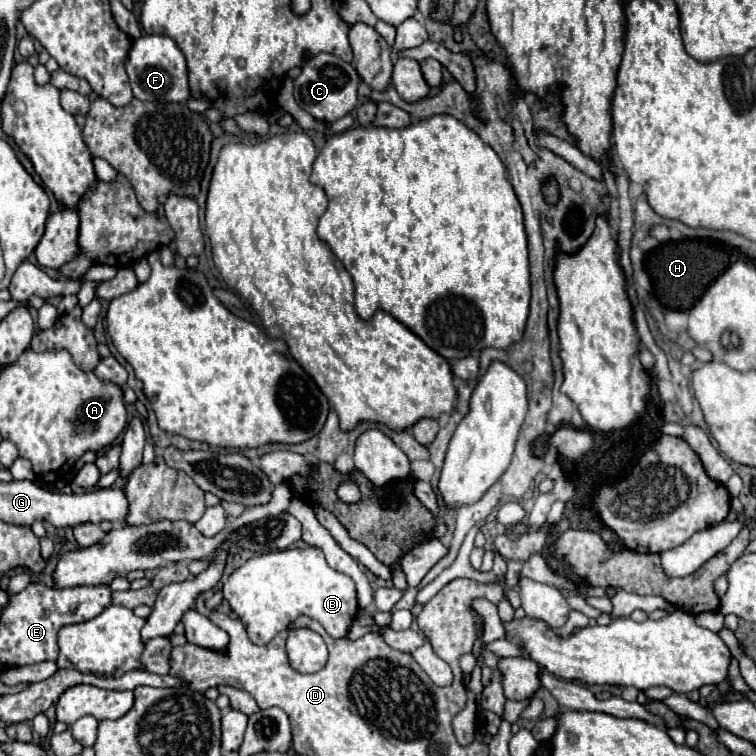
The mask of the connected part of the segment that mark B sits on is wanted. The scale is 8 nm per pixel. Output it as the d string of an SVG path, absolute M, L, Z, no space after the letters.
M317 547L283 549L257 555L235 569L223 585L223 597L243 621L255 645L267 645L301 615L317 619L331 637L345 637L357 617L357 591L351 577L331 569Z

